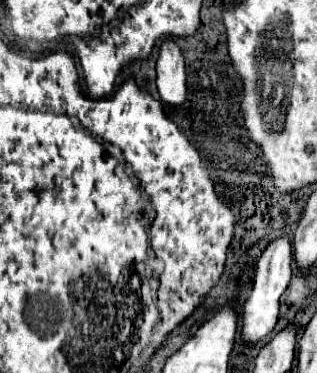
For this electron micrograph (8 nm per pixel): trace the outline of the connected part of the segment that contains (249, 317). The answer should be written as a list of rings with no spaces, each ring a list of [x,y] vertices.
[[[280,237],[268,245],[268,249],[262,253],[256,265],[256,275],[254,275],[254,285],[252,291],[244,303],[242,309],[242,333],[240,341],[244,345],[254,345],[262,341],[278,323],[280,319],[280,295],[286,291],[288,281],[292,277],[292,245],[286,237]]]

